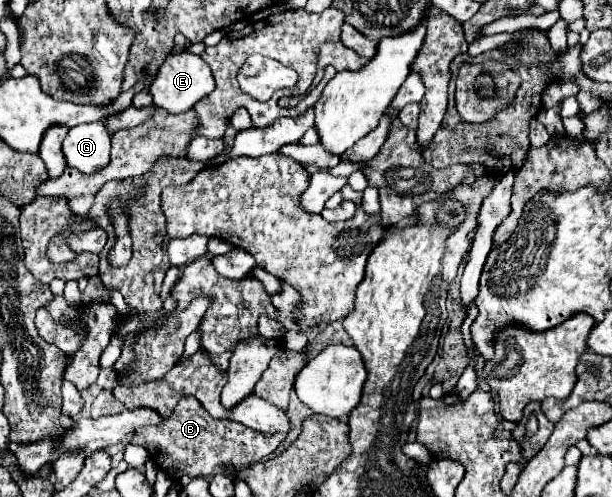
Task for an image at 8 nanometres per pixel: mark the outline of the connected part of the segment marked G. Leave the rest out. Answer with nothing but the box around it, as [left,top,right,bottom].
[63,121,111,173]

